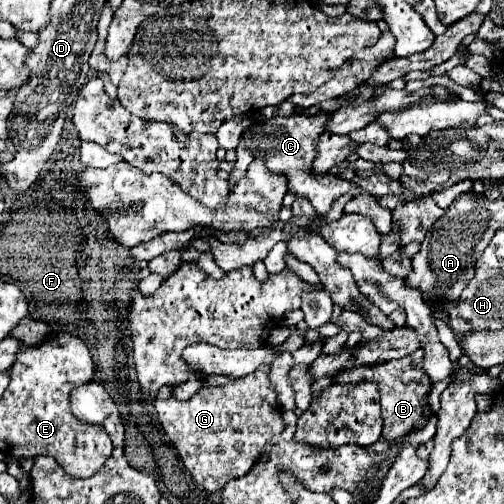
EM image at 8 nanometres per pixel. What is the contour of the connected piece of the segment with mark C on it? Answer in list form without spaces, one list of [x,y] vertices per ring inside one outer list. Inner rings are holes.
[[[323,110],[315,116],[303,116],[303,114],[295,114],[289,118],[273,116],[265,122],[257,122],[249,126],[241,134],[241,140],[247,146],[247,150],[255,158],[263,158],[267,170],[273,176],[283,176],[287,180],[289,192],[293,192],[297,198],[307,198],[319,216],[325,216],[331,210],[331,206],[337,202],[337,198],[341,198],[347,190],[357,188],[355,182],[337,176],[321,176],[321,178],[311,176],[311,158],[315,158],[315,138],[323,134],[323,122],[327,122],[327,112]]]

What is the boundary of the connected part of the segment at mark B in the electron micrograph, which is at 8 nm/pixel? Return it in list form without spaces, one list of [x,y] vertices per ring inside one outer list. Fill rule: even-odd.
[[[419,348],[415,354],[399,358],[399,360],[389,360],[383,364],[367,364],[367,366],[353,366],[345,368],[339,374],[333,376],[333,384],[359,384],[359,382],[373,382],[379,386],[381,394],[381,412],[383,412],[383,438],[385,440],[399,440],[405,434],[413,430],[421,430],[425,426],[425,416],[427,416],[427,406],[425,398],[431,390],[431,378],[423,370],[423,356],[425,352]]]

